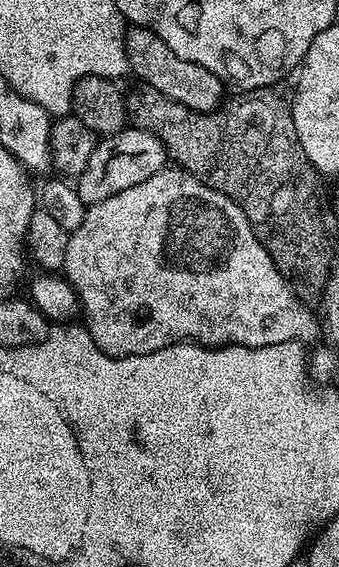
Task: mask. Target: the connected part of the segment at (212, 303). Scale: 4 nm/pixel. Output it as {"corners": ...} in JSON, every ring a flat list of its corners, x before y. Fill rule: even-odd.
{"corners":[[165,169,156,171,154,177,142,181,138,185,130,185,130,189,122,189,122,193,114,193,114,197,106,197,106,201,91,204,84,212,82,225,74,229,68,236,66,245,66,261,62,264,63,278,76,290,79,310,84,311,83,326,88,328,94,345,102,353,112,355,116,359,125,359,127,355,145,355,175,343,191,341,209,349,218,347,265,347,266,345,282,345,303,340,303,335,312,335,318,327,318,319,307,311,306,303,296,295,293,287,278,273,274,261,270,261,270,253,258,241,246,213,238,203,226,197,218,189,210,189,201,179,196,179,189,171,183,169]]}

